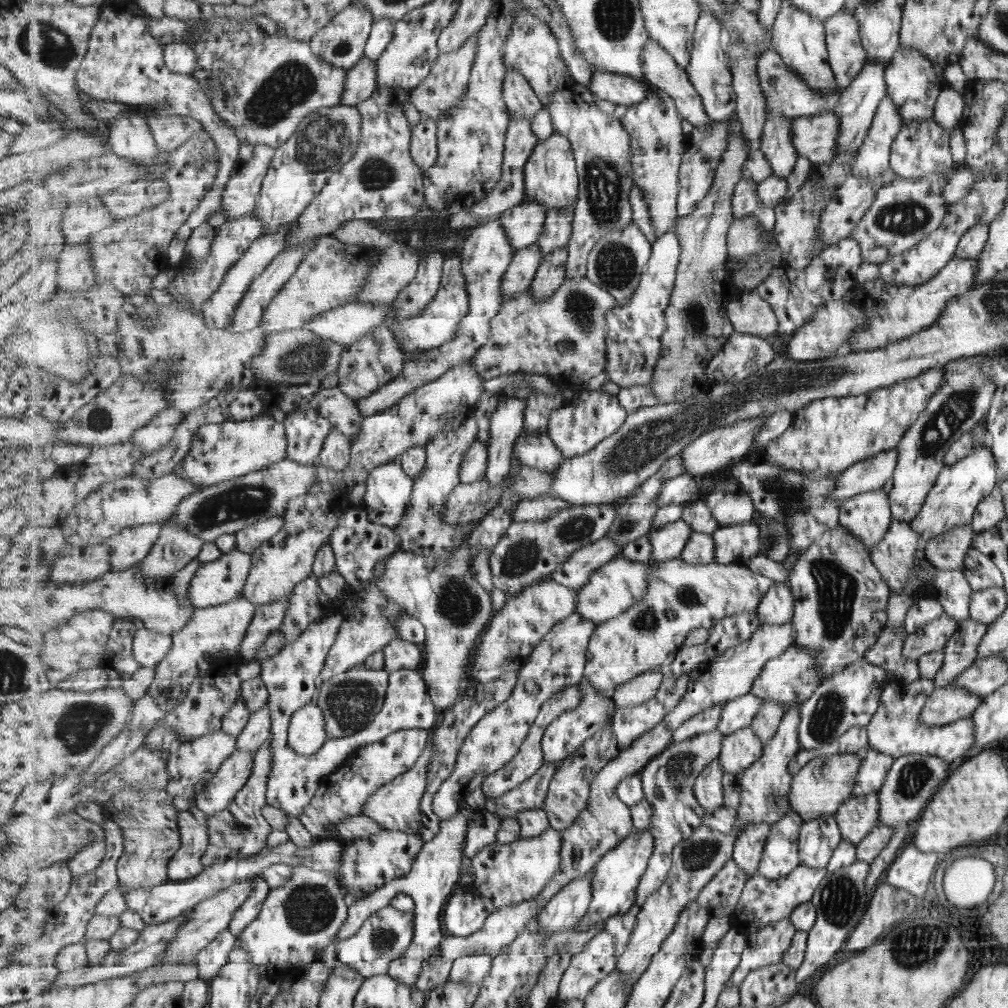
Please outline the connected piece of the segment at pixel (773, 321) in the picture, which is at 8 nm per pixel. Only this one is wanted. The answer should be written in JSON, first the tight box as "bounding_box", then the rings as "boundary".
{"bounding_box":[727,292,780,340],"boundary":[[[743,292],[727,309],[737,332],[774,340],[780,322],[771,304],[763,300],[759,292]]]}

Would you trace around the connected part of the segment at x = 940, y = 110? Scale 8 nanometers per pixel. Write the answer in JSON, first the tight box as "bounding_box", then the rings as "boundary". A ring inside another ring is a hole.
{"bounding_box":[932,85,963,132],"boundary":[[[944,85],[939,92],[932,112],[932,118],[942,129],[950,132],[955,126],[959,126],[959,118],[963,113],[963,99],[953,88]]]}

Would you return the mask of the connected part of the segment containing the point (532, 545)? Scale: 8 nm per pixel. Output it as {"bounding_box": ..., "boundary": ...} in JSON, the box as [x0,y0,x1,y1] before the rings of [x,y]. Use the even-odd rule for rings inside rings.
{"bounding_box":[490,500,625,596],"boundary":[[[617,500],[600,505],[573,505],[544,521],[515,521],[490,555],[493,585],[512,596],[550,577],[574,552],[603,539],[613,526],[620,506],[625,503],[625,500]]]}

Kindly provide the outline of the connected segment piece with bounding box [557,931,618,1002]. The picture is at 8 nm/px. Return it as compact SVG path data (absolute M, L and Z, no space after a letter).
M601 932L595 938L591 939L585 950L572 956L572 963L565 971L560 982L560 991L558 992L558 1002L568 1002L570 998L585 1000L590 990L601 980L606 979L615 969L618 968L618 957L615 954L615 941L613 935L609 932Z

